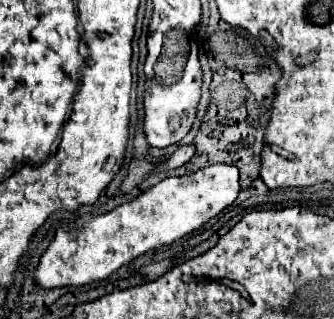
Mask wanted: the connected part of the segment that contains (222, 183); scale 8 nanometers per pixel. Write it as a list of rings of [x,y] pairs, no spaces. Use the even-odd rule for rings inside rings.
[[[228,164],[208,166],[180,178],[166,178],[136,196],[132,202],[116,206],[114,210],[92,218],[90,224],[82,226],[80,230],[58,228],[54,240],[50,242],[40,258],[38,268],[34,270],[34,282],[42,290],[52,290],[106,280],[112,272],[116,272],[122,264],[128,264],[136,256],[192,234],[212,216],[230,206],[236,200],[238,192],[238,168]],[[68,232],[74,238],[68,238]]]

